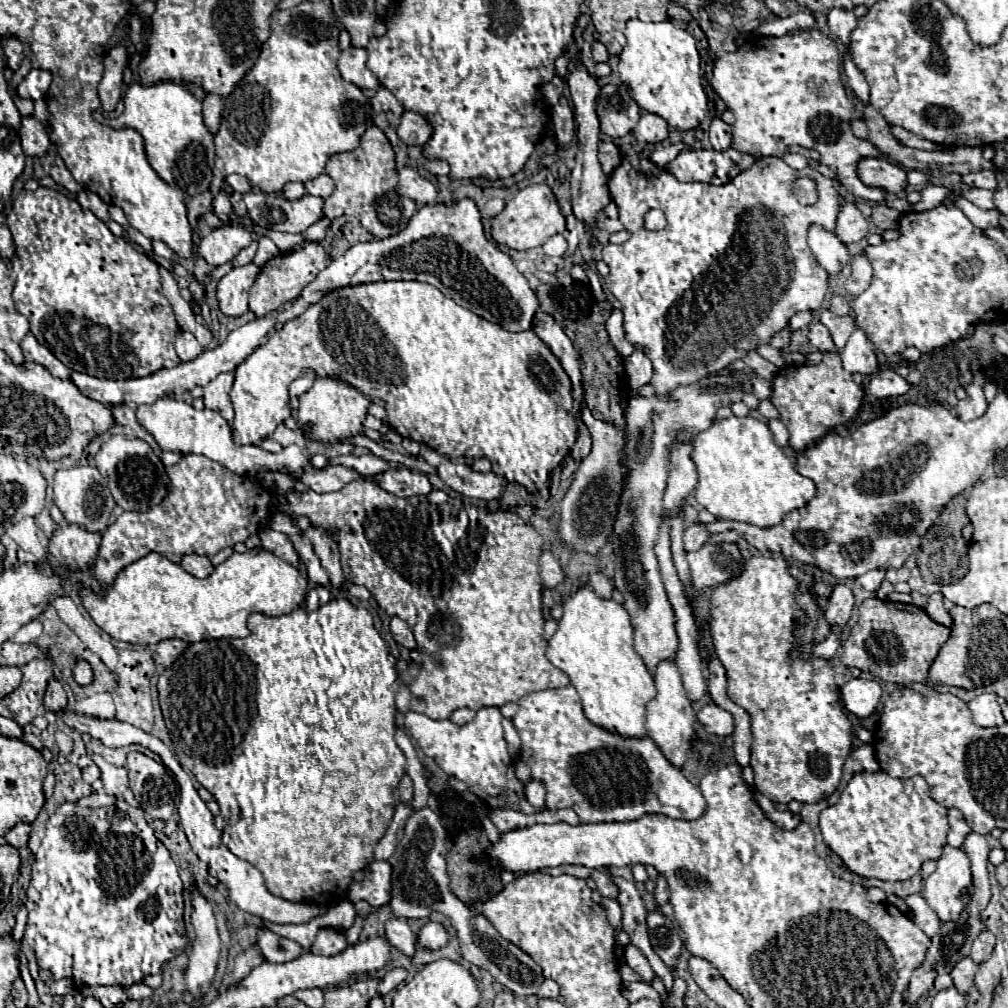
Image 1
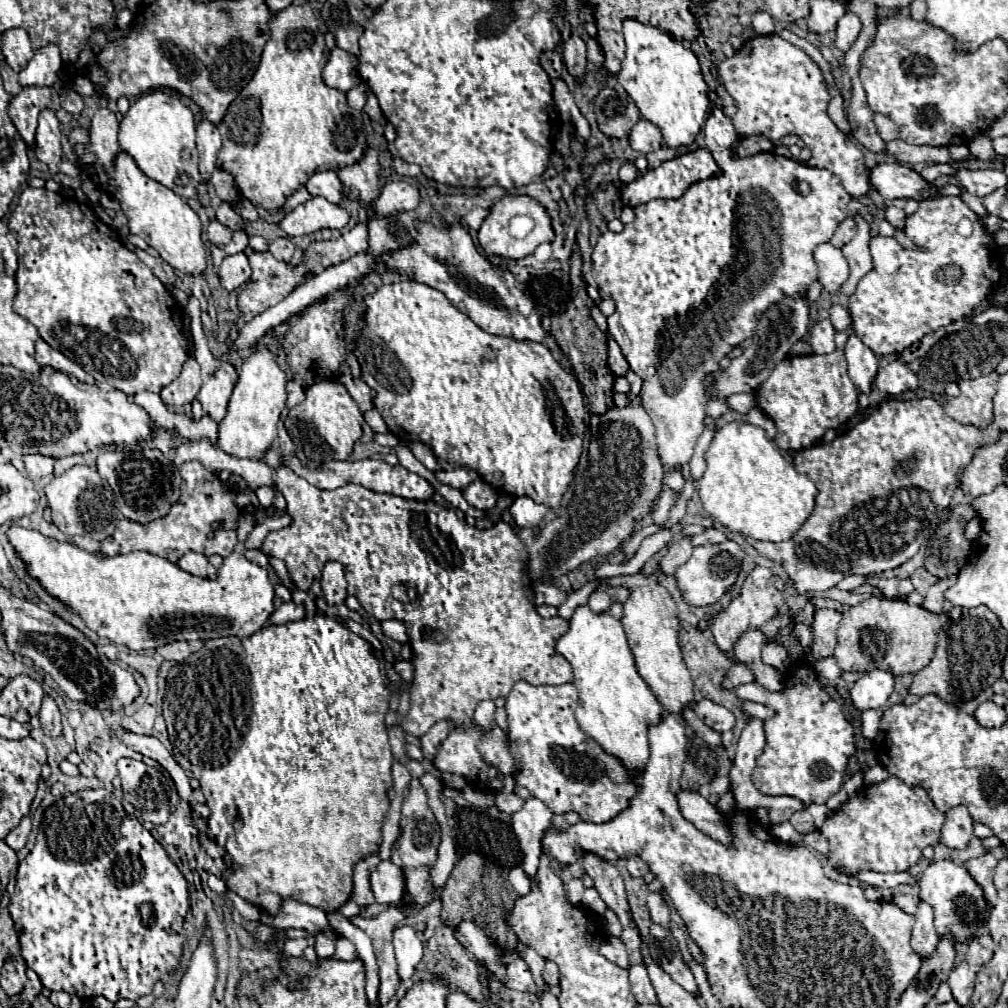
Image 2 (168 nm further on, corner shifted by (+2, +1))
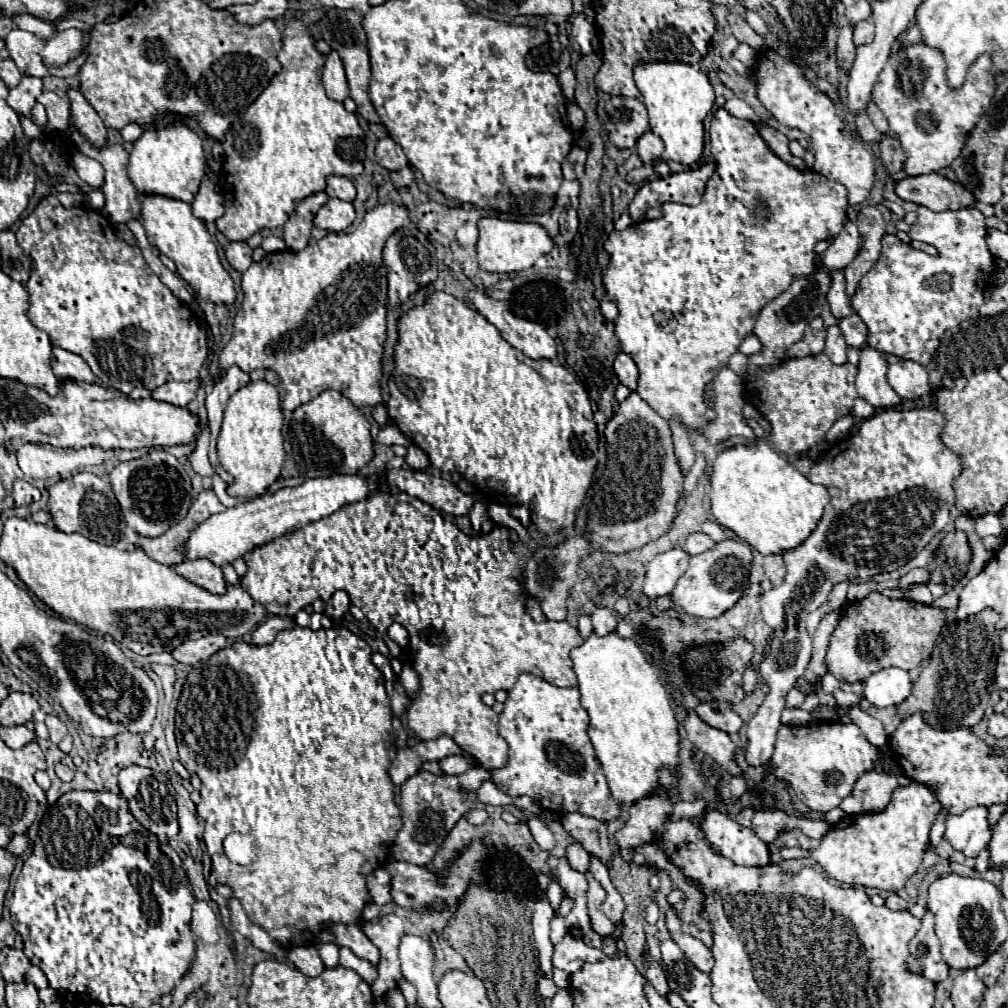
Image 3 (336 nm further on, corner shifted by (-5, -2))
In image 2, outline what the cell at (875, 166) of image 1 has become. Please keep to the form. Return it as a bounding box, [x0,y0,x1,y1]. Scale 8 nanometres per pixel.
[869,163,937,199]

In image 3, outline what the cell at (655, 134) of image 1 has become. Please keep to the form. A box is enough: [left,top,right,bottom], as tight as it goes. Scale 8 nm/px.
[636,130,664,162]

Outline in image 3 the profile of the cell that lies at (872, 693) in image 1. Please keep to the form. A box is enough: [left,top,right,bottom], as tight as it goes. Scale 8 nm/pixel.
[864,668,912,706]

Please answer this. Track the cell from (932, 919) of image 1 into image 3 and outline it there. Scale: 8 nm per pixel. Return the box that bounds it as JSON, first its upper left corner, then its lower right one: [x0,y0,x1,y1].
[906,912,948,984]

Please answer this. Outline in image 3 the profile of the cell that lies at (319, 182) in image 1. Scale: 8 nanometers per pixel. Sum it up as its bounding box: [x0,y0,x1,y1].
[324,176,356,202]

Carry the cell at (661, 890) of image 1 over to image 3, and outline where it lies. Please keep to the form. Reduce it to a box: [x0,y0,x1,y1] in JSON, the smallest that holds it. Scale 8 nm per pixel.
[666,912,714,972]

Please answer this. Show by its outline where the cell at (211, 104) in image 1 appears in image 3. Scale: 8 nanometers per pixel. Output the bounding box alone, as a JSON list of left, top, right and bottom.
[192,176,224,222]

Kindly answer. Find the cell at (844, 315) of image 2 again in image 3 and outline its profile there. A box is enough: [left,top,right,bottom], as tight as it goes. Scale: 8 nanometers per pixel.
[838,314,868,350]

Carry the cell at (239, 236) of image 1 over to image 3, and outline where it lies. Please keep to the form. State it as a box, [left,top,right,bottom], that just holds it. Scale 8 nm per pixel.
[216,20,364,242]

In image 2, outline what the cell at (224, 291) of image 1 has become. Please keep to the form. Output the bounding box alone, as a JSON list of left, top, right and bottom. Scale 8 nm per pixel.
[217,253,251,293]

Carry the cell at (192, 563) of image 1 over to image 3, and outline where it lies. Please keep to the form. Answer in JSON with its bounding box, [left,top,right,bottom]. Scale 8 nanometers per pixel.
[174,558,226,594]

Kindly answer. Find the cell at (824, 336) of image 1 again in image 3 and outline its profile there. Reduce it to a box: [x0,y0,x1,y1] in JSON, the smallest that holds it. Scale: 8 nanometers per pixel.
[824,326,846,364]

